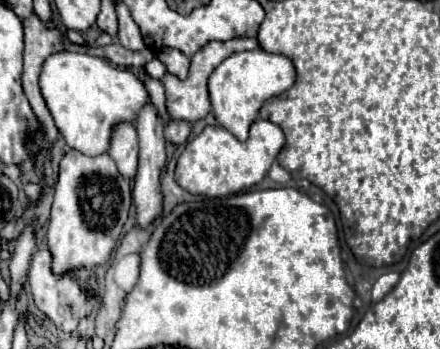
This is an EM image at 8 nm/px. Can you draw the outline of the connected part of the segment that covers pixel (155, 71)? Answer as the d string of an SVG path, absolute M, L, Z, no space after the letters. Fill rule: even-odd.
M153 58L151 62L147 62L147 64L145 64L145 70L147 70L147 74L149 74L151 78L157 78L157 80L161 80L161 78L165 76L165 72L167 72L165 66L163 66L157 58Z

